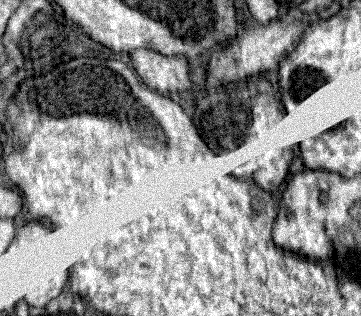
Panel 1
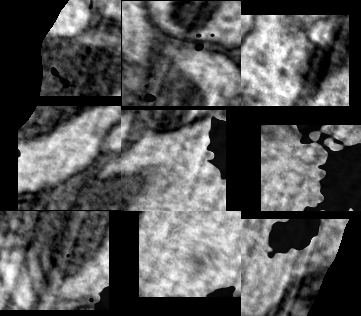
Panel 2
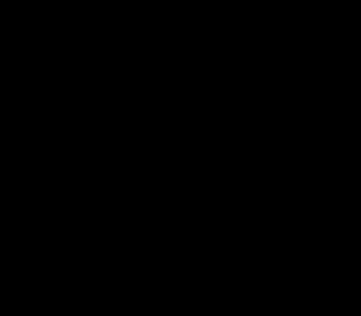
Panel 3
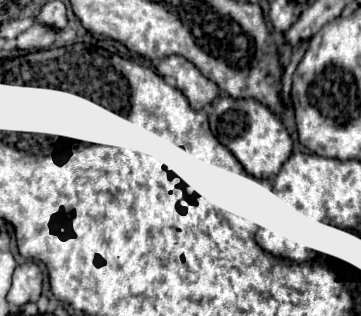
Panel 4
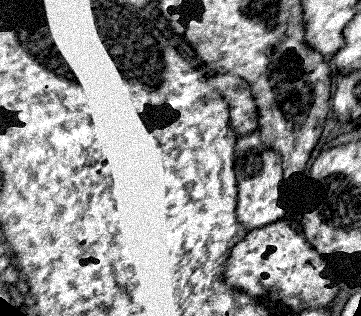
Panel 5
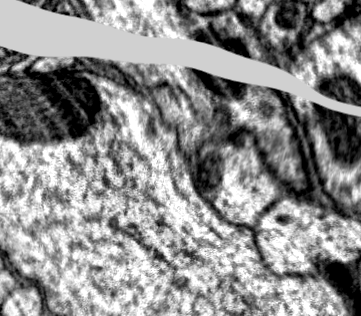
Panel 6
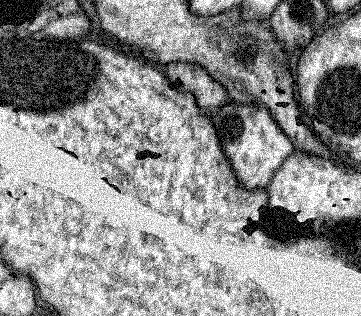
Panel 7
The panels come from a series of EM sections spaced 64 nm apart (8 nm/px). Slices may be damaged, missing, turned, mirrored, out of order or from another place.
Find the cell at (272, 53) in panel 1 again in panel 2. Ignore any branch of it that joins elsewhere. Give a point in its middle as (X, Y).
(135, 33)

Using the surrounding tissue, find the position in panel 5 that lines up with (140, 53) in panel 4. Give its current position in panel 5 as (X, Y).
(200, 59)

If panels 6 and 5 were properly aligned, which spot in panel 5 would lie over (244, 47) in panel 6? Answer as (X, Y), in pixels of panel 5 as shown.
(311, 100)

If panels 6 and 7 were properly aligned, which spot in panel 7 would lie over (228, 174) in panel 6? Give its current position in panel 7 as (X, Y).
(251, 129)

